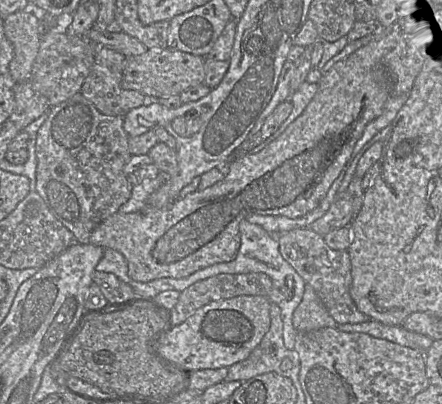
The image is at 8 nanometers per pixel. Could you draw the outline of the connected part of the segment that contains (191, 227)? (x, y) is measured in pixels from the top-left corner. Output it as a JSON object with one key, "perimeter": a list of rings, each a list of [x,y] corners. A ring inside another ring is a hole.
{"perimeter":[[[392,30],[382,39],[369,43],[332,66],[322,76],[316,94],[302,114],[259,152],[233,158],[228,174],[221,181],[178,198],[157,211],[126,214],[117,211],[92,231],[90,243],[123,254],[128,264],[128,274],[135,281],[181,279],[214,264],[234,260],[240,247],[239,223],[246,216],[258,214],[296,219],[311,212],[325,198],[367,124],[382,113],[390,97],[383,58],[396,46],[401,36],[400,31]]]}

